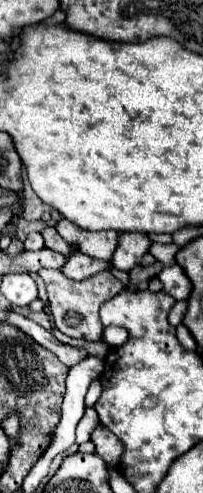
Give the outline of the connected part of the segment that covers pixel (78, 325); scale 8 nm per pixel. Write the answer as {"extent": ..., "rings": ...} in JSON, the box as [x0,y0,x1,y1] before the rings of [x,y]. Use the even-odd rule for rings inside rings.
{"extent":[39,269,121,341],"rings":[[[41,269],[39,277],[47,285],[47,295],[49,295],[49,305],[53,309],[55,325],[61,333],[73,337],[73,339],[85,339],[85,341],[101,341],[103,337],[103,325],[99,321],[99,307],[113,299],[121,289],[121,281],[117,281],[109,269],[103,273],[97,273],[89,279],[83,281],[71,281],[67,279],[59,269]]]}

